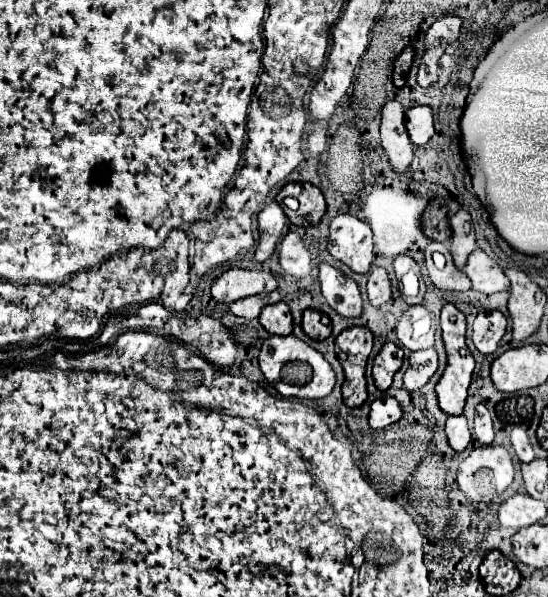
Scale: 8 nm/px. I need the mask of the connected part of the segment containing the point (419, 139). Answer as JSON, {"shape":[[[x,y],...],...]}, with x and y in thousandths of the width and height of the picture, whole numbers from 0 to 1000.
{"shape":[[[750,179],[739,186],[739,213],[754,243],[776,243],[790,229],[786,179]]]}

